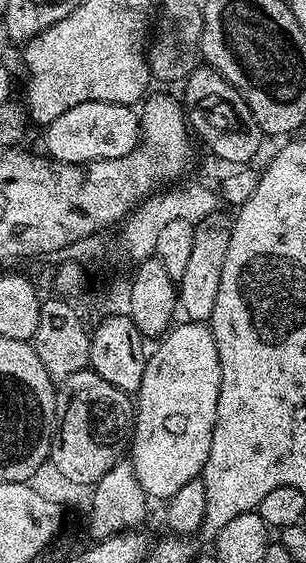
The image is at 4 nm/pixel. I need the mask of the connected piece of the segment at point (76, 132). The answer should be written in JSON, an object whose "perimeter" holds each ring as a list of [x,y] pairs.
{"perimeter":[[[79,102],[55,122],[44,125],[45,148],[50,160],[68,164],[88,164],[90,160],[123,158],[137,148],[141,135],[141,121],[138,113],[128,104],[115,102]]]}

